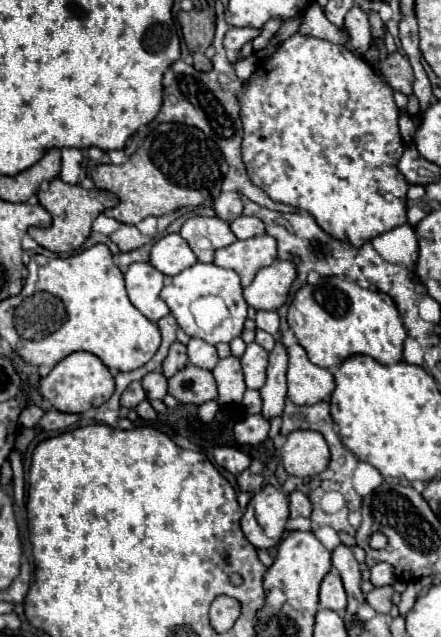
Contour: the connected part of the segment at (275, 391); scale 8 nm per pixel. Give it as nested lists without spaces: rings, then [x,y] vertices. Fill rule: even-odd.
[[[277,338],[273,352],[269,354],[267,382],[259,390],[261,400],[263,400],[261,416],[265,420],[271,420],[271,418],[283,414],[283,402],[285,402],[285,394],[287,394],[285,374],[287,374],[287,350],[285,350],[281,338]]]

